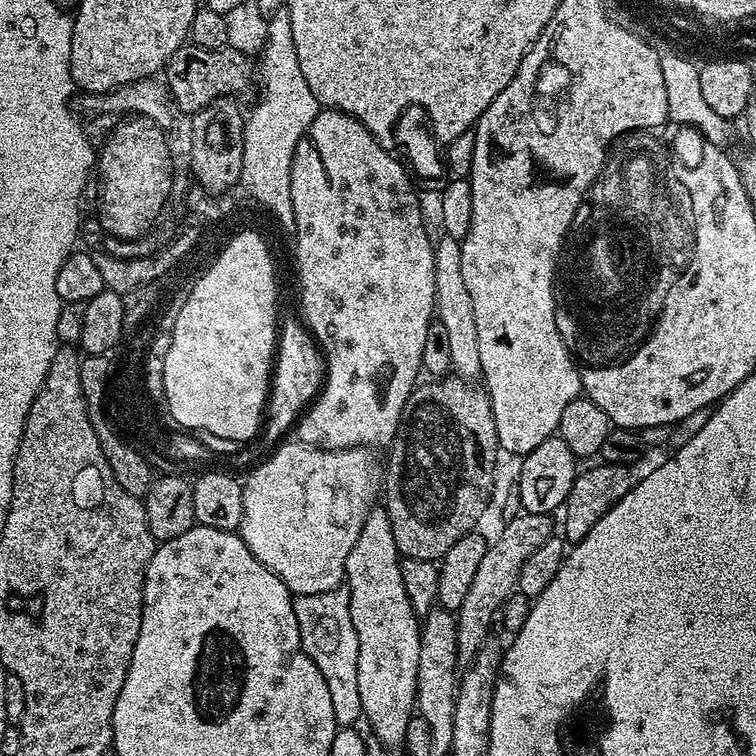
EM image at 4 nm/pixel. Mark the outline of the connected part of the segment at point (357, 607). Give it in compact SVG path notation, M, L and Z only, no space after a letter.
M374 506L364 519L362 534L346 558L346 587L350 594L350 622L358 634L358 694L362 698L363 719L368 720L377 741L389 750L399 749L406 738L406 726L410 726L416 712L416 687L418 686L418 646L420 645L421 617L411 608L403 586L400 561L394 534L390 530L388 509Z

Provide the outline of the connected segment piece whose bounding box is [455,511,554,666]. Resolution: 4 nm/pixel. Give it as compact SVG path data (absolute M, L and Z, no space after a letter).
M522 511L513 520L507 521L500 532L500 537L489 543L482 563L474 574L474 582L466 598L462 602L459 612L455 613L456 629L458 630L458 658L459 663L468 666L479 654L480 650L489 643L488 631L492 628L492 619L497 619L507 598L517 591L518 574L522 574L522 566L538 546L542 546L554 534L552 528L553 517L548 514L534 514Z

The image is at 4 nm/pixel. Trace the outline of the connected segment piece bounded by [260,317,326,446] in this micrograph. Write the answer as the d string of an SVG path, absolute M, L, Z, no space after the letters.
M299 317L283 319L280 326L266 413L260 432L261 441L271 446L277 445L290 426L297 423L298 417L323 387L326 375L325 357L315 337L304 327L303 321Z

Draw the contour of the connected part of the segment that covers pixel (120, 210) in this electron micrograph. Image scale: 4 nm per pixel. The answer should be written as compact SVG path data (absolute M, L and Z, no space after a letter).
M144 116L124 118L108 136L108 141L98 148L98 176L100 172L100 224L112 236L123 242L145 237L147 232L161 219L165 204L171 194L174 163L172 148L165 129L158 127Z

